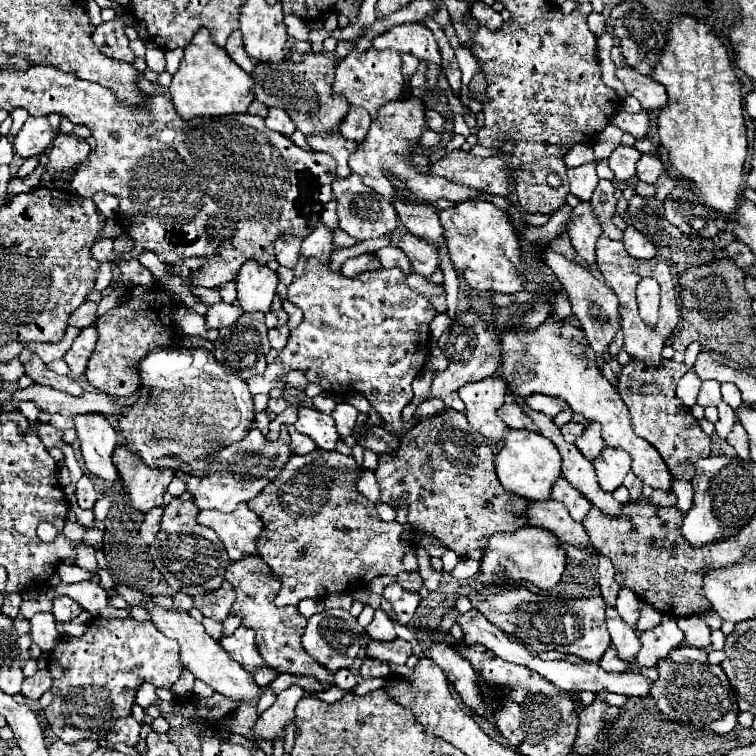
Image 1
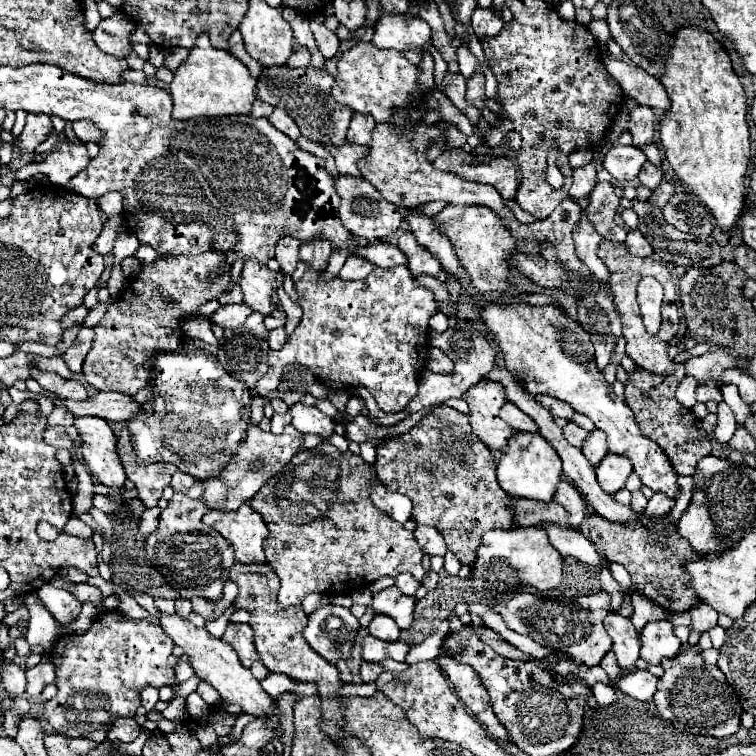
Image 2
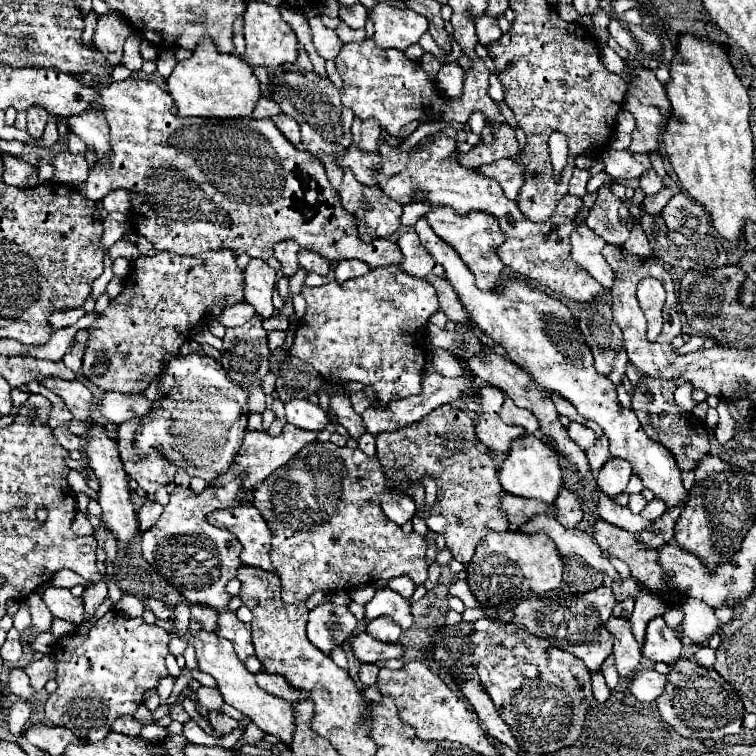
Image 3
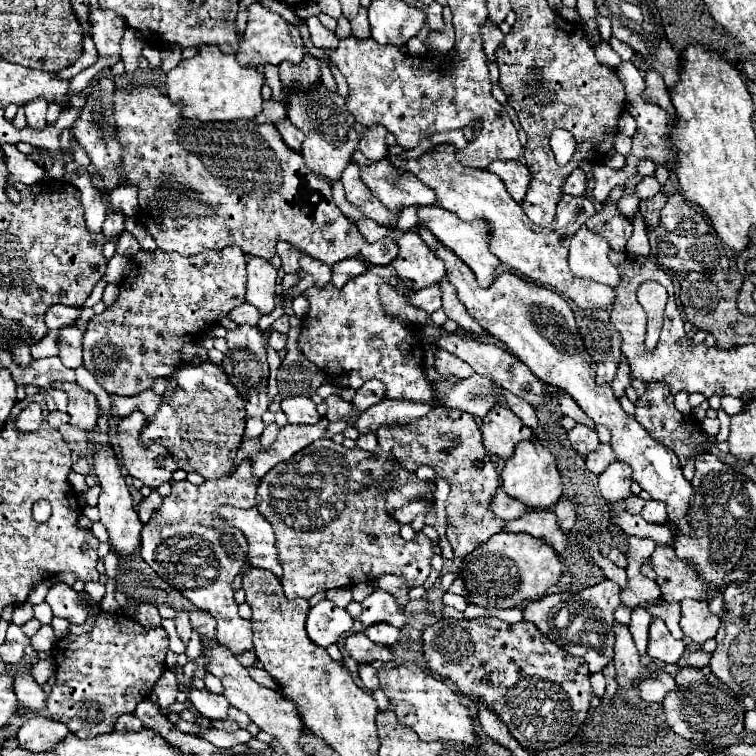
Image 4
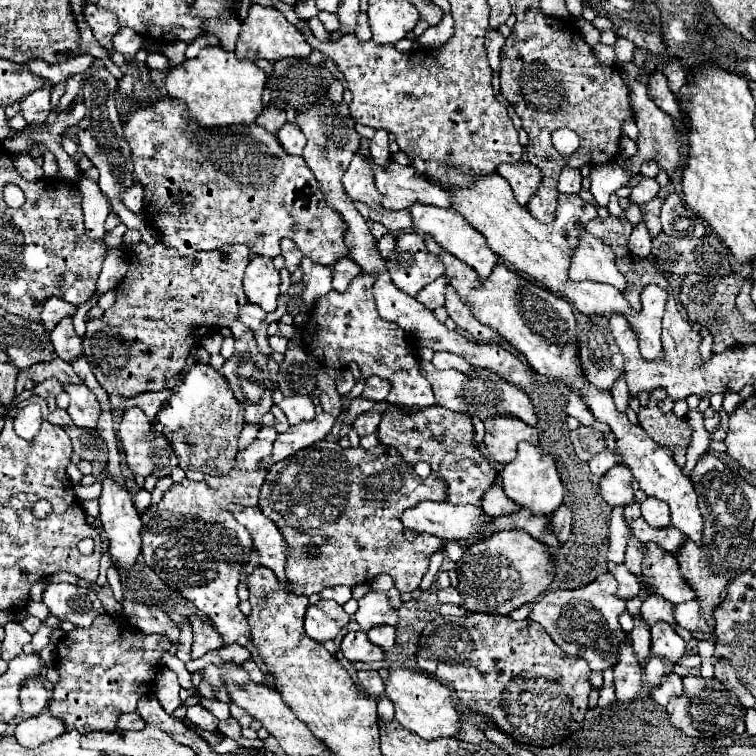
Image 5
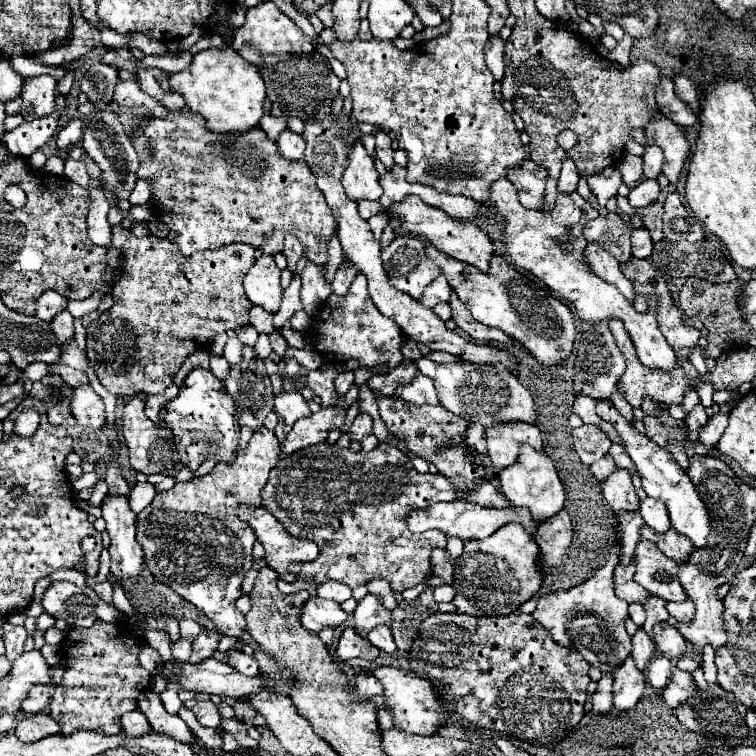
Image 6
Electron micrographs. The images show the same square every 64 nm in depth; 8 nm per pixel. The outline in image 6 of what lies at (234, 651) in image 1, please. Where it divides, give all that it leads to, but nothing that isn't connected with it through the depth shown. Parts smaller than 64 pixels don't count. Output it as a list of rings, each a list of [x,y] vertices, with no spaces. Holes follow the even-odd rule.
[[[260,428],[246,450],[238,450],[236,464],[216,464],[206,476],[178,482],[172,490],[158,492],[136,520],[136,540],[144,550],[144,562],[152,576],[192,602],[226,636],[240,638],[246,628],[244,614],[236,610],[234,602],[242,594],[246,572],[252,568],[252,546],[256,540],[252,528],[236,516],[236,508],[242,504],[262,506],[260,490],[278,460],[280,442],[276,434]]]

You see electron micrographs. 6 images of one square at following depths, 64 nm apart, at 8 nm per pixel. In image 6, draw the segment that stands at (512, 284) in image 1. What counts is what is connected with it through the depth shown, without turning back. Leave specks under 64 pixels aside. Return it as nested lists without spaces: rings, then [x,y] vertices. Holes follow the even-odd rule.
[[[406,196],[404,200],[400,200],[400,204],[392,204],[392,208],[388,208],[388,214],[400,222],[400,228],[406,234],[416,236],[416,238],[424,238],[426,242],[434,244],[440,252],[444,252],[450,258],[472,264],[482,272],[488,270],[488,262],[494,254],[494,246],[492,246],[492,240],[476,224],[458,222],[458,220],[450,218],[444,210],[424,204],[418,196]]]

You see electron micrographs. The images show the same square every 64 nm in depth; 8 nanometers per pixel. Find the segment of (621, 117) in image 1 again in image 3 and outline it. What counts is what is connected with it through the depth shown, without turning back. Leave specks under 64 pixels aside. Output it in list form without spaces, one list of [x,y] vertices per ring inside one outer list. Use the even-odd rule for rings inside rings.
[[[630,92],[626,94],[624,106],[636,118],[636,128],[632,132],[632,154],[660,154],[660,140],[664,132],[664,116],[658,108],[640,104]]]

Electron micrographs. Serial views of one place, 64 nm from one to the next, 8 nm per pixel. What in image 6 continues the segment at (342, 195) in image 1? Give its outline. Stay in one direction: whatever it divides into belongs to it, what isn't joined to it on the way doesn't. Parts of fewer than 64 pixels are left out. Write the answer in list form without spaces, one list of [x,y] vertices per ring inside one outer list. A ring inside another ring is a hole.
[[[354,140],[348,152],[348,166],[342,176],[346,194],[352,200],[378,200],[382,194],[378,176],[374,158],[368,156],[362,140]]]

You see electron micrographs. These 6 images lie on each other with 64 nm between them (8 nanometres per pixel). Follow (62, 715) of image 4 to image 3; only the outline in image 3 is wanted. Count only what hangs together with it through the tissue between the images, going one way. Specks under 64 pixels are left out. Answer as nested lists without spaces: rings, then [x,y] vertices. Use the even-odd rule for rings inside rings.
[[[114,610],[104,614],[86,636],[62,636],[52,648],[58,688],[44,704],[48,720],[70,728],[80,740],[102,740],[116,718],[134,714],[144,692],[168,676],[164,664],[168,640],[164,628],[146,624],[142,618],[126,618]]]

